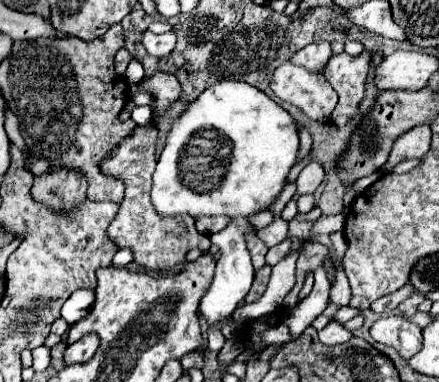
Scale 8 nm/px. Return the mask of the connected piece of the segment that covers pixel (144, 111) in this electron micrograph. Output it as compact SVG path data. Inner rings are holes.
M127 101L125 109L129 109L131 119L133 119L137 125L147 125L147 123L151 121L151 107L149 107L149 105L139 107L139 105L135 105L133 101Z

